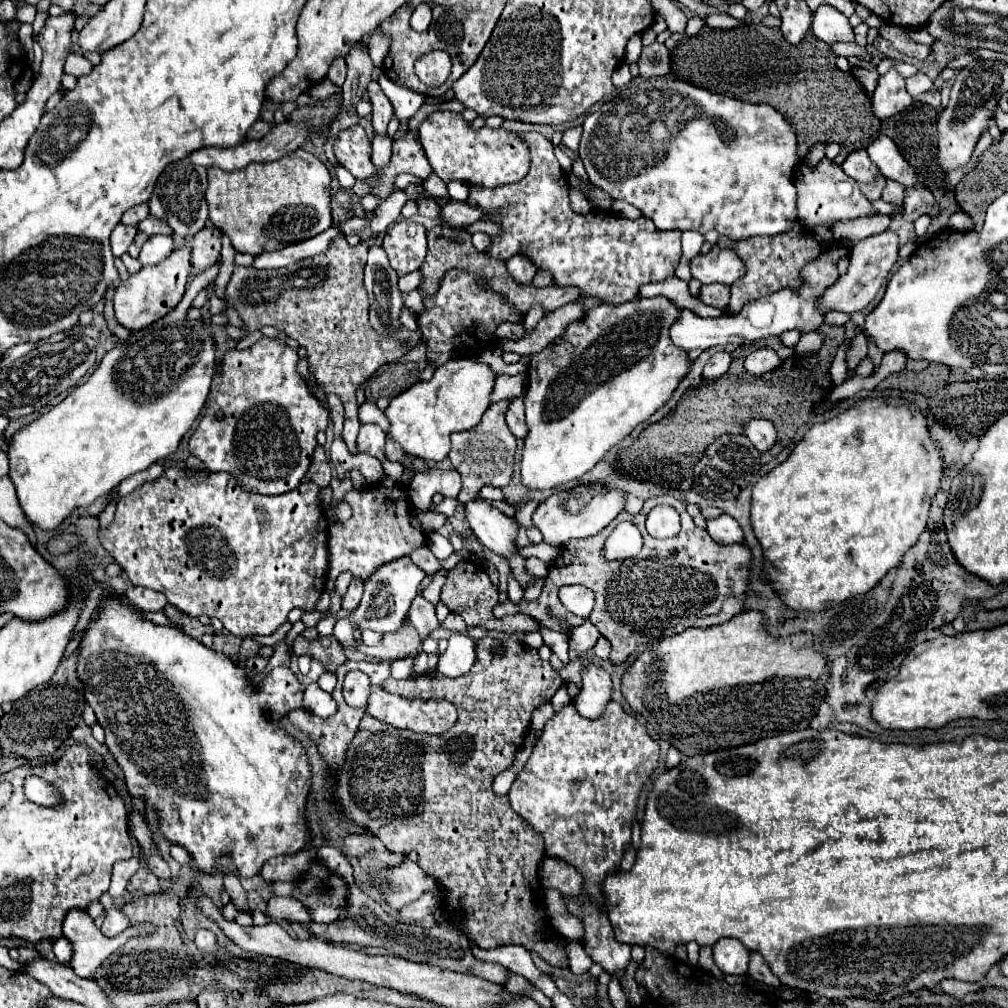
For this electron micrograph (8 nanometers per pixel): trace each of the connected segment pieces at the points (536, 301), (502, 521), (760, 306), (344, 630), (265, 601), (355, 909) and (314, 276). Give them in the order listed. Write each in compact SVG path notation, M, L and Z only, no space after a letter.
M446 223L442 225L434 225L432 229L428 229L428 255L420 267L422 273L422 283L418 285L418 291L424 295L436 295L440 283L442 283L442 275L446 275L446 271L450 269L462 269L474 275L474 279L478 279L480 287L486 287L488 291L494 291L502 297L506 297L514 309L520 315L526 315L534 305L540 305L544 309L544 313L552 313L554 309L572 303L578 299L580 291L576 287L558 287L558 285L548 285L548 287L534 287L534 285L518 285L506 271L506 263L498 261L498 259L490 259L486 253L480 253L474 249L470 235L466 233L466 229L454 231L454 227L446 227Z
M470 501L466 505L466 519L484 547L508 561L510 573L516 577L522 589L534 585L536 577L526 571L526 557L518 553L516 537L520 525L514 517L504 515L486 501Z
M832 245L828 249L822 251L820 259L814 261L814 263L808 263L802 271L802 277L804 277L804 285L798 293L790 291L790 289L782 289L778 293L772 293L768 295L766 299L756 299L752 303L748 303L742 313L738 315L720 315L720 317L698 317L694 315L690 309L684 309L680 313L680 317L674 321L674 325L670 327L670 341L690 353L694 349L710 349L710 347L722 347L722 345L742 345L742 343L752 343L752 341L758 341L758 339L764 339L764 337L770 337L770 335L780 335L782 331L788 331L788 329L800 329L800 331L814 331L822 325L824 321L824 315L820 315L814 307L814 299L828 287L832 285L836 279L838 279L838 269L836 269L836 259L842 257L846 253L846 247L842 245Z
M400 557L392 563L386 563L382 565L366 583L366 591L364 591L364 597L362 597L362 603L360 607L348 615L346 619L340 619L336 625L334 625L334 633L338 637L338 641L342 645L346 645L348 641L352 641L354 637L354 631L356 629L364 629L364 625L376 625L376 631L378 633L384 633L382 629L382 623L390 623L390 633L398 631L402 627L402 623L406 621L406 615L408 615L408 609L414 601L414 597L418 595L418 587L420 583L424 581L426 573L422 569L418 569L410 557Z
M166 469L164 475L152 483L144 483L142 487L138 487L136 491L132 491L130 495L122 497L116 505L116 515L112 525L108 527L106 533L100 533L100 541L102 545L108 549L108 553L122 565L122 569L126 571L128 579L132 585L140 585L146 589L154 589L166 595L168 603L178 607L180 611L192 615L192 617L200 617L200 615L208 615L208 617L216 617L222 621L222 625L236 637L248 637L248 635L272 635L280 625L286 623L288 613L298 607L304 611L312 611L316 601L320 599L322 591L324 591L324 583L326 583L326 567L328 567L328 555L326 555L326 539L328 539L328 523L324 517L324 511L320 507L320 499L318 499L320 487L304 481L300 483L294 491L286 493L286 495L278 495L278 497L266 497L266 495L256 495L256 493L248 493L244 491L234 477L230 477L228 473L210 473L210 471L184 471L184 469Z
M352 885L348 889L346 911L348 911L348 917L344 917L340 921L312 923L310 925L312 933L326 939L326 941L348 945L348 947L354 947L354 949L380 947L380 949L386 949L392 955L404 957L408 961L436 965L436 967L458 971L458 973L470 973L470 975L482 977L482 979L498 983L498 985L502 985L504 979L506 979L506 969L502 965L480 961L472 955L468 939L464 937L462 931L456 929L456 925L434 925L434 927L426 929L426 927L414 925L414 923L402 923L402 921L398 923L380 907L380 903L376 903L368 895L364 895L356 885Z
M338 237L324 255L292 263L284 269L236 267L224 291L224 301L232 303L244 321L244 337L260 331L264 325L272 325L292 335L308 351L316 383L322 385L326 395L334 393L344 403L342 437L350 453L356 449L360 429L356 387L376 369L406 353L396 337L380 337L368 323L368 297L362 285L366 253L368 245L358 243L350 247L344 237Z

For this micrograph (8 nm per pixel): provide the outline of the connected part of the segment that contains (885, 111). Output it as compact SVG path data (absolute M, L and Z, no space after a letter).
M892 67L886 75L878 79L878 87L872 97L872 109L878 119L888 119L898 111L910 107L912 97L906 91L904 77Z

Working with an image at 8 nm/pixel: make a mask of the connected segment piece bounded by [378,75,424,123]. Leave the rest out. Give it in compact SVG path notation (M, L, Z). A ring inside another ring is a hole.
M382 75L382 77L378 79L378 83L380 83L384 95L390 99L390 103L392 103L392 107L394 107L394 115L398 117L400 123L408 121L408 119L420 109L420 105L424 103L424 97L422 97L420 93L396 85L396 83L390 81L386 75Z

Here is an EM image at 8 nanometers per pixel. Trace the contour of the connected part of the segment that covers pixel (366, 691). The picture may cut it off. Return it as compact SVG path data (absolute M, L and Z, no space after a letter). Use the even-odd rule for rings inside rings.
M350 671L343 683L343 696L350 706L365 707L370 695L369 677L361 671Z

